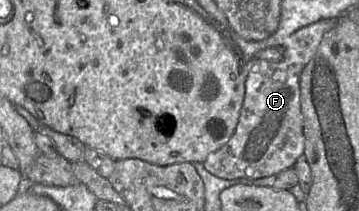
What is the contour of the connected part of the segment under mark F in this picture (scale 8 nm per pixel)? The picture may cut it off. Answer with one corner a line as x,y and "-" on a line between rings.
338,17
321,19
291,34
282,45
284,54
280,61
274,62
257,58
250,58
247,61
245,95
237,126
229,141
217,151
210,153
202,163
209,173
227,180
255,180
293,168
303,155
305,145
300,103
300,74
316,53
323,36
332,30
338,21

